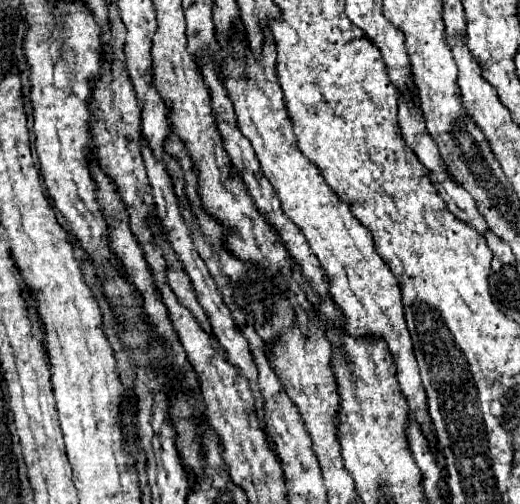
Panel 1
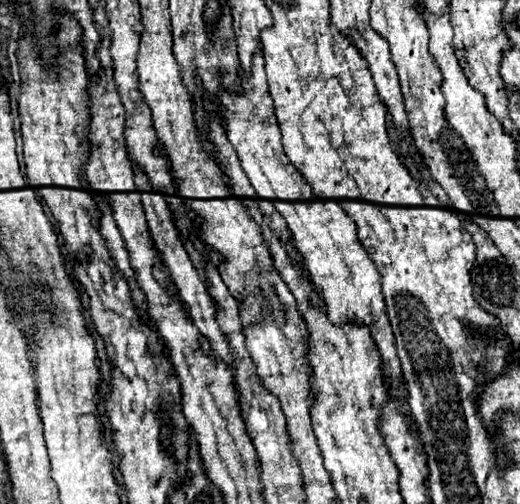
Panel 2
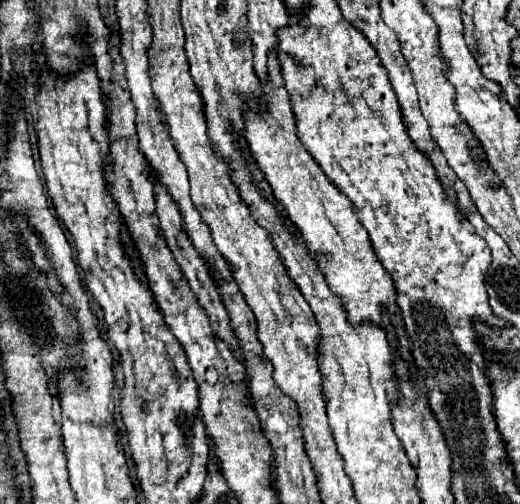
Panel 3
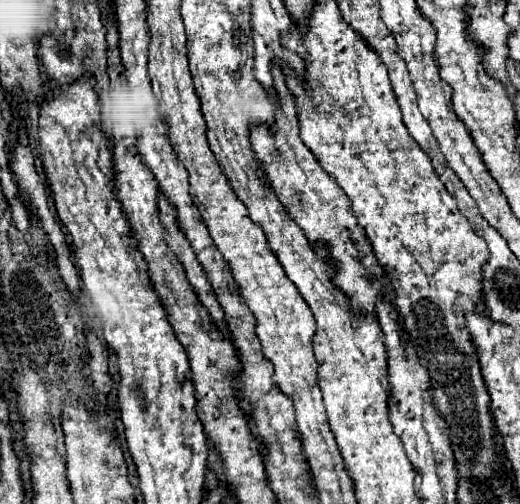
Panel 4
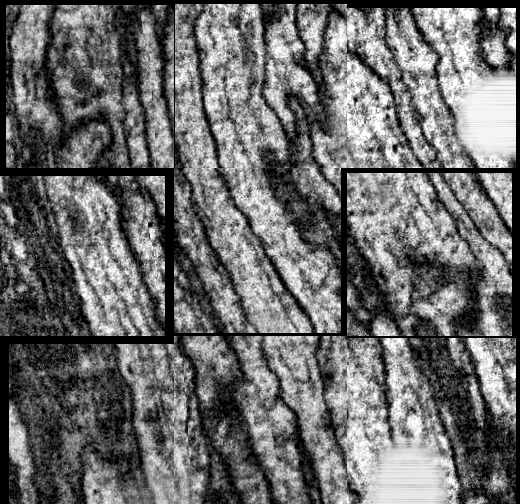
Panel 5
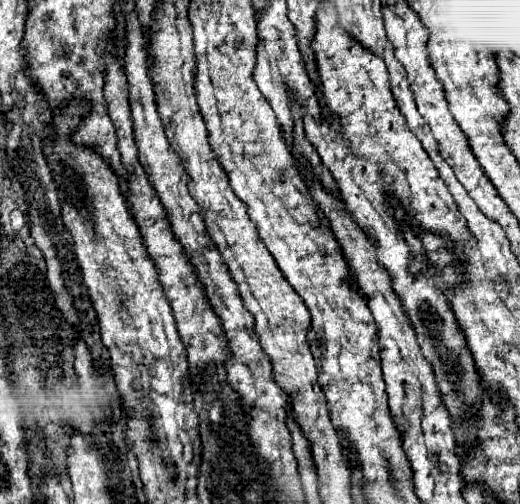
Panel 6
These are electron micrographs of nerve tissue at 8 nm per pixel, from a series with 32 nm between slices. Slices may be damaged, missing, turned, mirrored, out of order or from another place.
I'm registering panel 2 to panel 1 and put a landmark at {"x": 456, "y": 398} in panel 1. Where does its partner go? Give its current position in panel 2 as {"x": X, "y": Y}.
{"x": 437, "y": 393}

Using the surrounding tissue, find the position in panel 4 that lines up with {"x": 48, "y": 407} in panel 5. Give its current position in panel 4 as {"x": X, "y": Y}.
{"x": 31, "y": 375}

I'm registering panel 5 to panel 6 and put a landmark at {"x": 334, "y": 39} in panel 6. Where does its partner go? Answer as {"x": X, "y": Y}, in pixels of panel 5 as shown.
{"x": 345, "y": 58}

